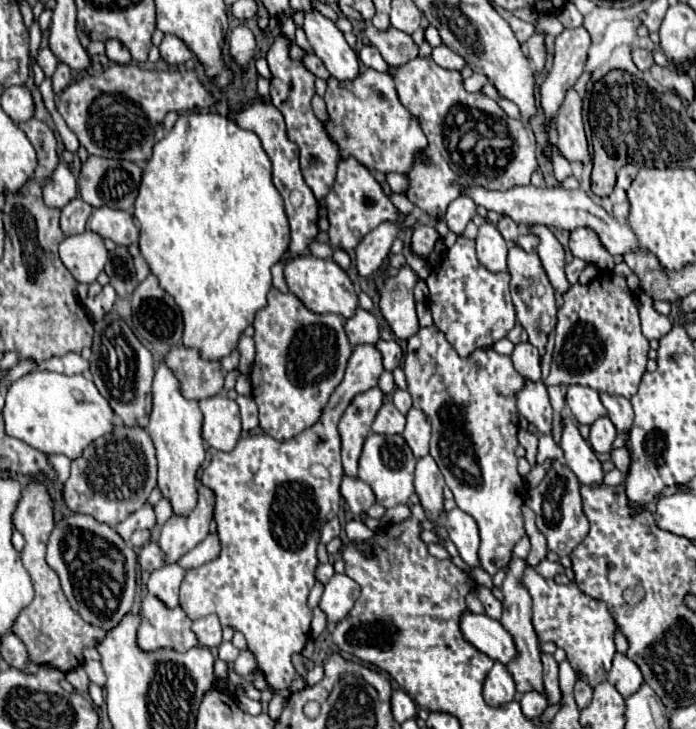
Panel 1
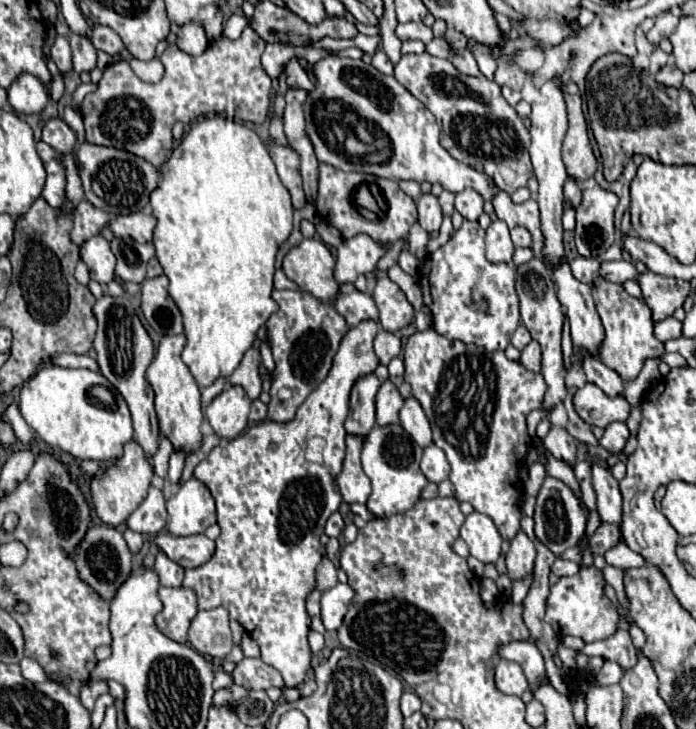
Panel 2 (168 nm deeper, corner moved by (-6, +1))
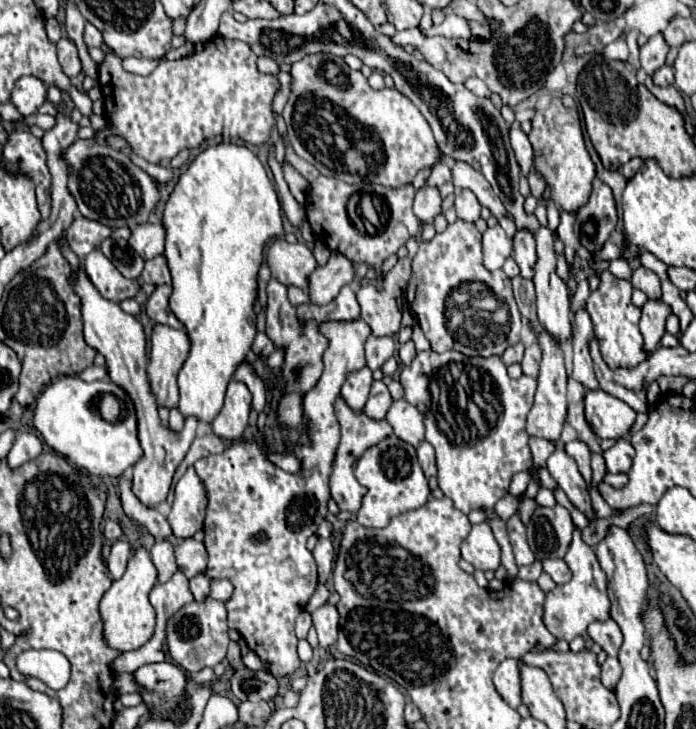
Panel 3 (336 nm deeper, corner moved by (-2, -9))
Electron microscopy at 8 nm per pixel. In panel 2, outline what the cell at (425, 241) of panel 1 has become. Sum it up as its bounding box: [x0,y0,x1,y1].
[418,194,442,234]

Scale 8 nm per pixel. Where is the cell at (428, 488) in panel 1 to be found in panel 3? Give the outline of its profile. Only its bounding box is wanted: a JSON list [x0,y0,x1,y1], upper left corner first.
[416,440,436,478]

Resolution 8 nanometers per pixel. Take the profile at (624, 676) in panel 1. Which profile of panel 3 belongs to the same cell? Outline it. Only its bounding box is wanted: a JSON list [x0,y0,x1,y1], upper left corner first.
[588,620,622,656]

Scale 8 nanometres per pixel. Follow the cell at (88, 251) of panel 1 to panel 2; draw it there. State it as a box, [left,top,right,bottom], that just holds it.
[80,234,116,286]

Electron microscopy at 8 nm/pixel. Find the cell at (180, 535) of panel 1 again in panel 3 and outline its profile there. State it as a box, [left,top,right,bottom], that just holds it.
[168,466,206,538]

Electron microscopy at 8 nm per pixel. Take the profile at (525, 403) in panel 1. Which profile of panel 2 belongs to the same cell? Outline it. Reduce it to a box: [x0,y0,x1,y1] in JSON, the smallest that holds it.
[544,424,576,464]

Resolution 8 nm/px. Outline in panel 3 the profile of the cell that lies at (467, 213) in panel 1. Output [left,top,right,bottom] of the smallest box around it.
[454,190,480,222]

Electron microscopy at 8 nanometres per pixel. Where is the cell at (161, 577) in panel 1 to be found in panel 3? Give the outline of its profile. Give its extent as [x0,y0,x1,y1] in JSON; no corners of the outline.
[150,540,178,582]

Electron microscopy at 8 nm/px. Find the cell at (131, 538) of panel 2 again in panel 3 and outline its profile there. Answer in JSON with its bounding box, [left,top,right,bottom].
[108,540,130,580]

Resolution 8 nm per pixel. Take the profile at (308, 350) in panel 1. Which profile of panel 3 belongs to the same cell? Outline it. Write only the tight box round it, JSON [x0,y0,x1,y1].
[266,278,328,428]

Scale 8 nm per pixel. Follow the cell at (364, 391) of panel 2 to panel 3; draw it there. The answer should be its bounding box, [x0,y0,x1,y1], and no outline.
[342,368,372,410]

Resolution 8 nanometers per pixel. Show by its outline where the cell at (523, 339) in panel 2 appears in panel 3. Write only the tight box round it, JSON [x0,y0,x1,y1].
[502,344,524,366]

